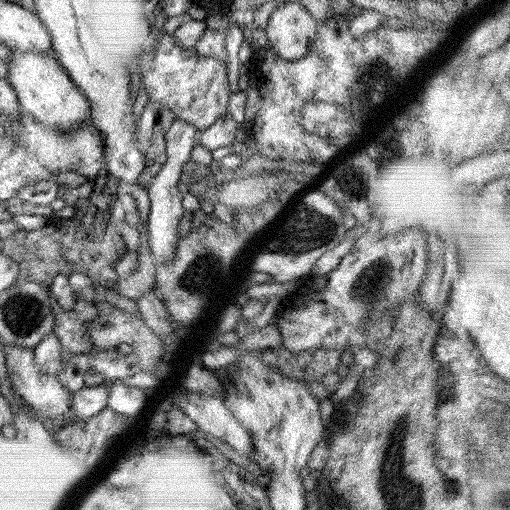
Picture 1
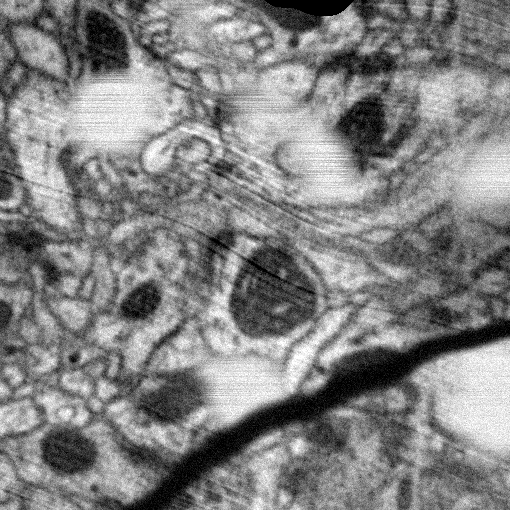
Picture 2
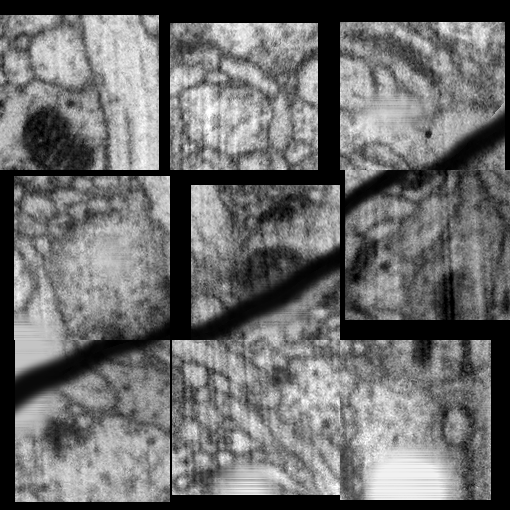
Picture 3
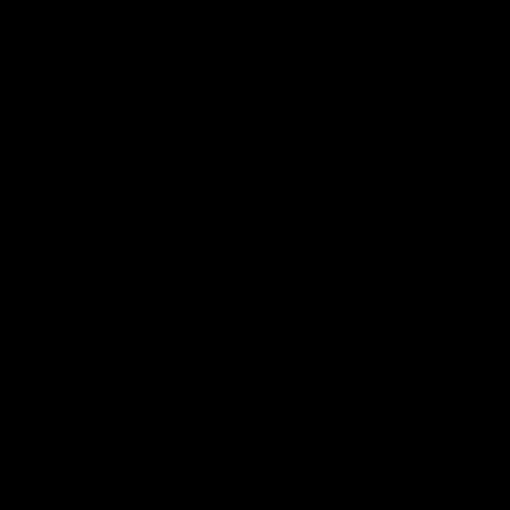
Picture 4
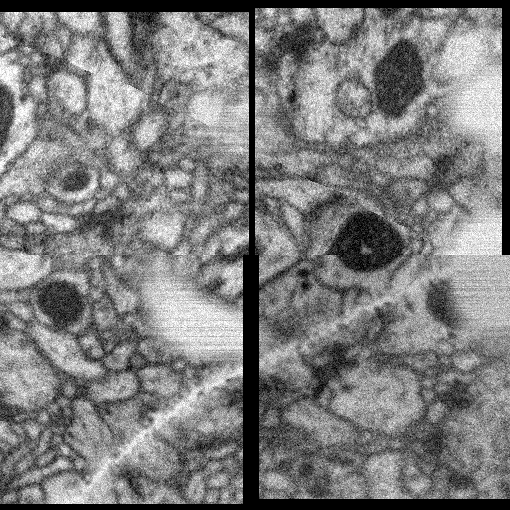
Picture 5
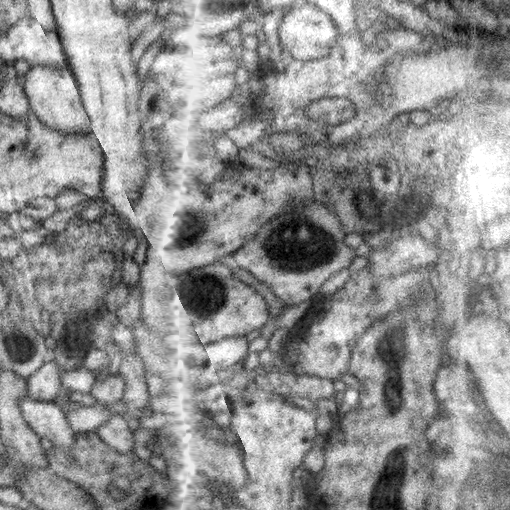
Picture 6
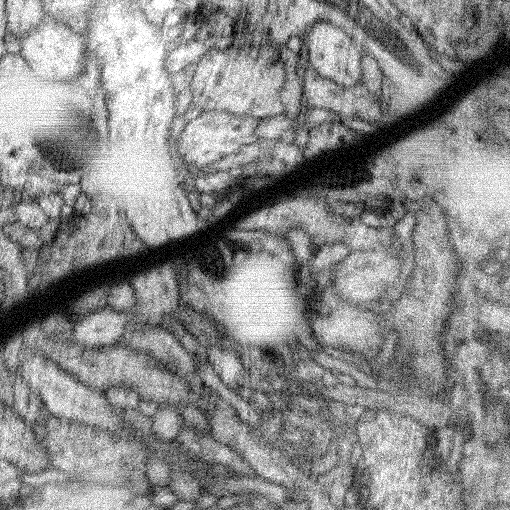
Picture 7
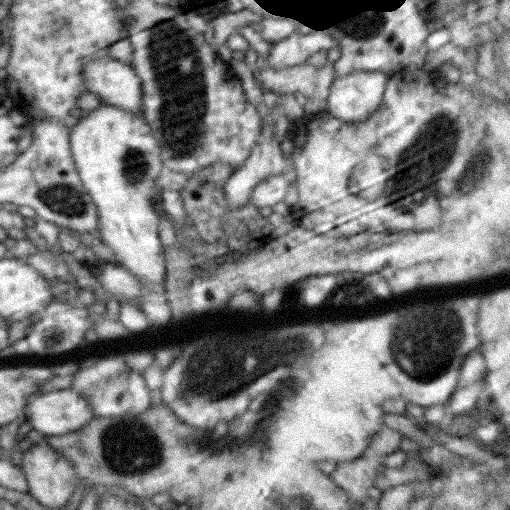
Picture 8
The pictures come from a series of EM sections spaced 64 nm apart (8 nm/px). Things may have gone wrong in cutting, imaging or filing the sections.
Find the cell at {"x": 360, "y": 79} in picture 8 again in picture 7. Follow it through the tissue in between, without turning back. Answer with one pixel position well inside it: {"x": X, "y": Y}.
{"x": 336, "y": 55}

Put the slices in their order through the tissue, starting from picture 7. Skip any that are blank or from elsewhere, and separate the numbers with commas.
7, 3, 6, 1, 5, 2, 8

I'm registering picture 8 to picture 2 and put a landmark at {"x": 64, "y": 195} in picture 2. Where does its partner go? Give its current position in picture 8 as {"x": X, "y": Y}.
{"x": 139, "y": 220}

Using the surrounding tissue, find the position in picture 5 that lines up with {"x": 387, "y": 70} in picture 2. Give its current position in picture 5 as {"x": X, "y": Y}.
{"x": 421, "y": 17}

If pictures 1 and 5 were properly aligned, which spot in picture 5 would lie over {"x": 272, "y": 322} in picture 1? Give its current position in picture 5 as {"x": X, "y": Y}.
{"x": 375, "y": 325}

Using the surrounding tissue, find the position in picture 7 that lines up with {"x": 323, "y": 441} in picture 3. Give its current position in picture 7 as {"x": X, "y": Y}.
{"x": 319, "y": 473}

